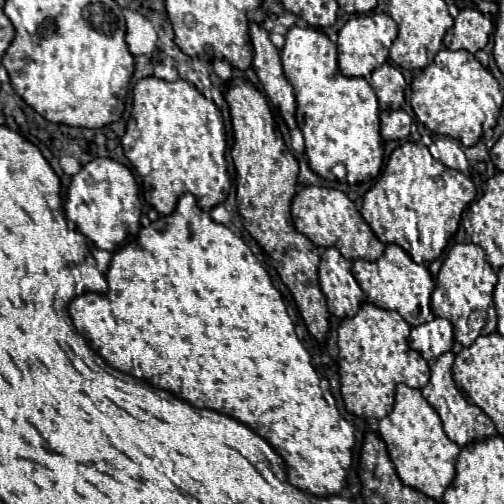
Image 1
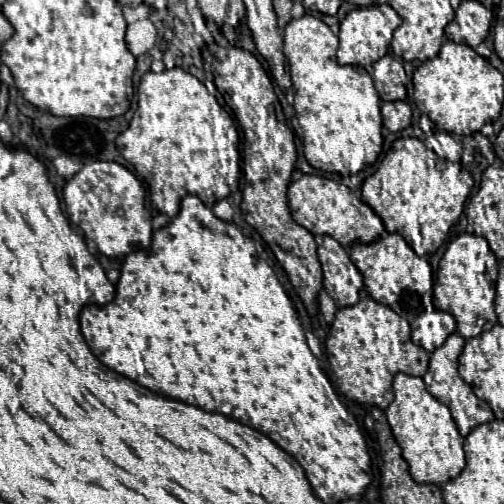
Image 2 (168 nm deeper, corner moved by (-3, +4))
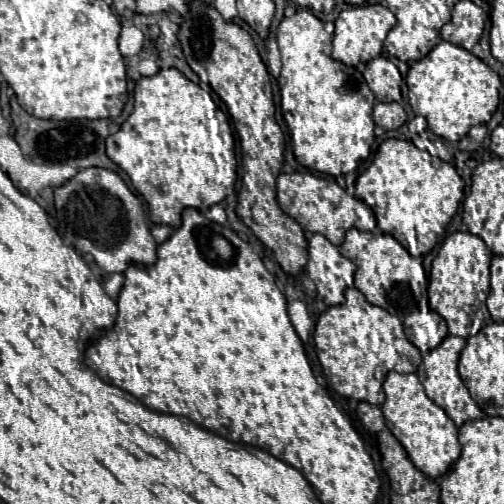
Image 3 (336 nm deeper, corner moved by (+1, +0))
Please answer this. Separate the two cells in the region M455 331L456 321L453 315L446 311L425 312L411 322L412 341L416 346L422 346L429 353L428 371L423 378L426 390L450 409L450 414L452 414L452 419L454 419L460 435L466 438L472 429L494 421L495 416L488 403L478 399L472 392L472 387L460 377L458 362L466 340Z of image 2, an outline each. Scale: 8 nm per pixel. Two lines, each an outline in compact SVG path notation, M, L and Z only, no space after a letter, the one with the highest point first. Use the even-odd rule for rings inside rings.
M446 311L425 312L411 322L412 341L429 354L441 347L455 331L456 321L453 315Z
M455 332L453 335L449 335L449 338L446 339L441 347L438 347L432 354L429 354L428 371L423 378L428 393L450 409L452 419L454 419L458 431L463 438L466 438L470 431L478 427L478 425L490 423L495 418L494 412L488 406L488 403L478 399L474 392L472 392L472 387L460 377L458 362L465 343L466 340L461 335L458 335L458 333Z

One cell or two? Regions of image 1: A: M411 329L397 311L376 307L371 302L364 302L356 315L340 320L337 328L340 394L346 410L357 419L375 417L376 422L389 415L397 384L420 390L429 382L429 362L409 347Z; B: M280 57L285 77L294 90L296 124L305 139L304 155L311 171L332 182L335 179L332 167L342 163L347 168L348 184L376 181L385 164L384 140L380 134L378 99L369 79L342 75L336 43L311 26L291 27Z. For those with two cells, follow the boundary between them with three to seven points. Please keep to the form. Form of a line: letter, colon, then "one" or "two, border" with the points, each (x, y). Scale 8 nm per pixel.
A: one
B: one

